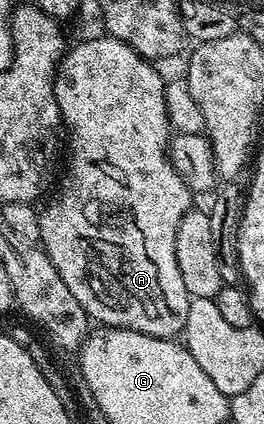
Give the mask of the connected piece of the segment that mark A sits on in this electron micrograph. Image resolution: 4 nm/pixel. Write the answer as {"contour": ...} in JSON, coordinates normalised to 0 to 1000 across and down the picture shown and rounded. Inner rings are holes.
{"contour":[[[398,78],[375,83],[375,92],[326,92],[314,101],[288,104],[284,111],[277,104],[239,127],[235,144],[205,170],[212,248],[235,269],[246,307],[250,300],[265,307],[265,406],[239,417],[235,443],[223,446],[220,462],[174,491],[155,491],[144,509],[152,583],[174,594],[197,625],[212,625],[212,644],[227,644],[227,653],[242,653],[242,672],[258,672],[273,700],[288,700],[288,710],[303,710],[330,745],[352,759],[360,752],[360,764],[390,771],[500,776],[515,785],[553,785],[561,795],[659,800],[686,792],[705,778],[712,719],[723,708],[712,682],[697,682],[697,663],[682,656],[682,632],[667,627],[667,538],[682,533],[697,502],[727,495],[727,479],[720,479],[727,453],[720,434],[689,425],[682,408],[667,408],[636,363],[652,302],[621,257],[629,186],[583,160],[595,156],[572,142],[515,125],[485,106],[470,106],[470,97],[428,92],[420,83]]]}

